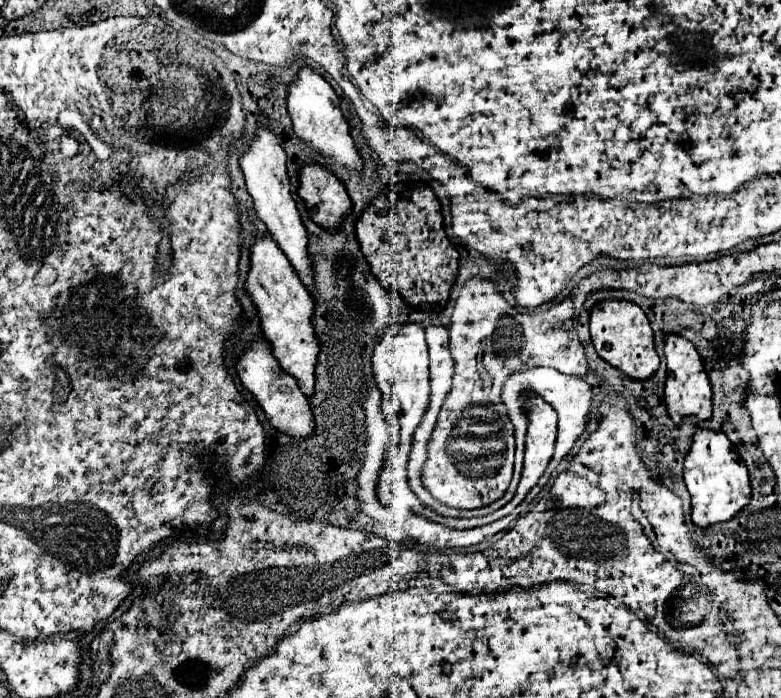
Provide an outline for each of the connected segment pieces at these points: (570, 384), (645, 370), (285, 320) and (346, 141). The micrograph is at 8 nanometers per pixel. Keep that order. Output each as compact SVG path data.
M538 367L538 369L526 369L526 371L518 371L514 375L510 375L510 379L504 385L504 403L516 403L522 401L522 393L524 391L532 391L538 397L542 397L548 405L552 405L552 409L558 413L558 439L556 439L556 451L554 457L548 465L546 471L556 471L556 467L560 465L560 461L568 455L568 451L574 447L576 439L584 433L586 425L588 425L588 417L590 417L590 399L592 399L592 387L576 377L570 375L562 375L552 367Z
M602 301L590 313L590 335L596 353L610 363L612 367L620 369L634 381L650 379L658 367L660 359L654 349L654 333L650 327L648 317L644 311L630 301Z
M270 237L256 239L256 243L252 245L246 291L258 307L262 331L272 343L272 353L276 361L286 373L290 373L298 381L298 387L308 397L310 393L314 393L314 365L318 365L318 337L314 337L314 327L310 325L314 301L286 255Z
M304 67L298 73L298 79L288 89L288 113L294 121L294 133L314 151L332 157L334 161L338 161L338 165L350 171L362 171L364 161L350 135L350 125L340 111L340 99L330 87L330 83L324 81L324 77L314 73L310 67Z

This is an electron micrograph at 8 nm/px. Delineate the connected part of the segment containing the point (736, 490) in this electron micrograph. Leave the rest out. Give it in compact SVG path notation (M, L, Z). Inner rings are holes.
M698 429L694 433L692 449L684 461L684 483L692 495L692 521L702 529L734 519L752 497L748 469L722 431Z

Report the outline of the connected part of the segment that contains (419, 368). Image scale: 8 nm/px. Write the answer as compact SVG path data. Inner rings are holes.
M418 323L404 325L398 329L398 333L394 337L392 337L390 329L386 329L386 333L380 337L380 343L374 347L372 369L374 369L374 377L378 381L378 387L382 391L382 397L398 397L398 401L400 401L400 407L402 407L402 417L398 413L398 419L402 425L400 443L404 445L404 453L410 453L412 435L418 429L418 425L422 423L422 417L430 403L428 345L424 339L424 329ZM384 369L392 369L392 371L388 371L388 375L384 377Z

